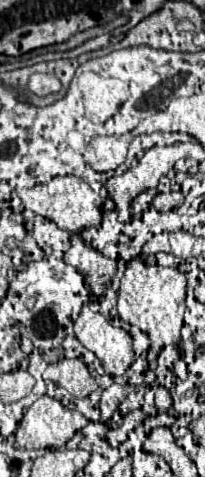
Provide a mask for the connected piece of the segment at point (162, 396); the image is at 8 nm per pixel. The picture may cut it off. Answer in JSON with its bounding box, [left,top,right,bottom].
[155,386,174,415]

